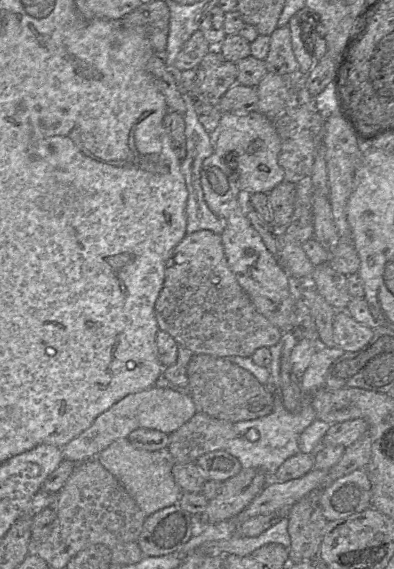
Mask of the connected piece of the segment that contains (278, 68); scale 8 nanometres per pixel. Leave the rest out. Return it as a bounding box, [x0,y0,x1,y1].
[264,26,300,75]

